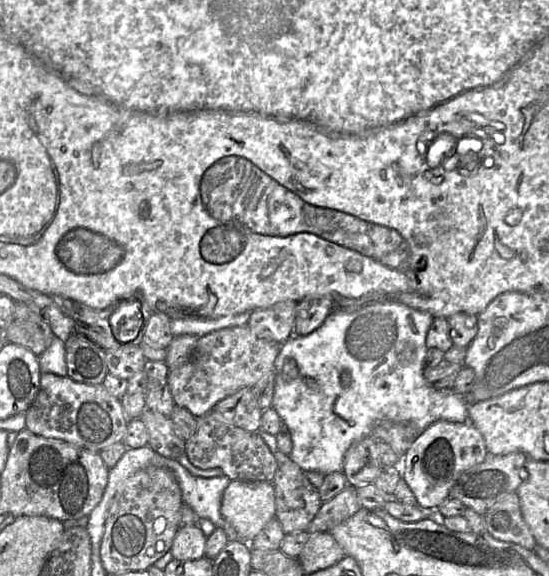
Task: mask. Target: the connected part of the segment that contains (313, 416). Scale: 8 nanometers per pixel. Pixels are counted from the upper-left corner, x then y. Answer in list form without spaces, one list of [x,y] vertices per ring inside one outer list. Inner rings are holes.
[[[378,302],[367,305],[356,311],[333,310],[323,324],[312,333],[305,336],[291,336],[281,344],[279,354],[274,363],[276,380],[271,406],[279,414],[283,424],[288,427],[293,443],[289,454],[291,460],[303,471],[316,471],[323,475],[333,472],[341,472],[344,465],[344,455],[352,444],[367,436],[372,436],[374,426],[380,421],[410,422],[420,431],[424,431],[429,425],[443,420],[456,423],[467,423],[469,404],[465,396],[459,395],[450,389],[435,389],[426,381],[423,372],[425,369],[425,356],[427,353],[426,338],[433,323],[434,316],[426,311],[409,307],[399,302]],[[294,359],[298,367],[298,376],[293,380],[284,380],[281,376],[281,368],[287,360]]]

